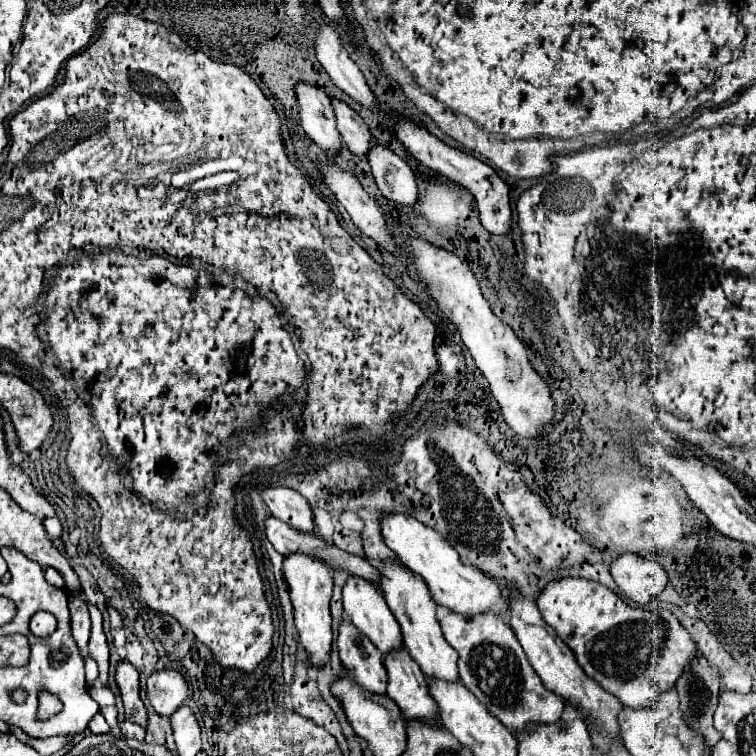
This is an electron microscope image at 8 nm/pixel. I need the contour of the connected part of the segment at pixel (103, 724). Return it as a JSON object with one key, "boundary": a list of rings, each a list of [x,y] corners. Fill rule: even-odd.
{"boundary":[[[101,713],[96,714],[88,724],[89,729],[94,734],[104,734],[109,732],[109,726]]]}

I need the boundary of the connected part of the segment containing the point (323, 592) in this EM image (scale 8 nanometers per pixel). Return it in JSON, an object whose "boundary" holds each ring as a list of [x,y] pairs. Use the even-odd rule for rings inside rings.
{"boundary":[[[300,551],[290,553],[284,557],[284,577],[288,583],[290,599],[296,613],[296,629],[300,633],[300,643],[310,653],[310,661],[314,667],[320,667],[330,659],[330,647],[332,647],[332,617],[330,617],[330,597],[332,597],[332,569],[310,555],[304,555]]]}

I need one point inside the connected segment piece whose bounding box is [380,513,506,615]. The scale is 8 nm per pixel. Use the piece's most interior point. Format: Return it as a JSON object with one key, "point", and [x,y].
{"point":[463,589]}

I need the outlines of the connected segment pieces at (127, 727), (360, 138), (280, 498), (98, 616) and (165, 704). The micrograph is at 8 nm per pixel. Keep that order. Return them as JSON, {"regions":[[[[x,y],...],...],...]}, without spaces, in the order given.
{"regions":[[[[124,721],[124,723],[120,725],[120,729],[122,729],[122,733],[124,733],[126,737],[130,737],[130,739],[138,739],[138,741],[144,741],[146,731],[144,731],[140,725],[130,723],[130,721]]],[[[332,99],[332,107],[334,107],[336,119],[338,119],[338,129],[342,133],[342,139],[346,143],[348,151],[354,155],[360,155],[360,157],[368,155],[368,151],[372,147],[372,135],[370,135],[368,125],[344,101]]],[[[264,487],[262,501],[276,519],[304,533],[310,533],[314,529],[312,507],[298,491],[290,487]]],[[[88,603],[88,611],[90,611],[90,619],[92,619],[92,635],[90,635],[90,643],[88,643],[88,651],[94,657],[94,661],[98,663],[100,669],[100,681],[108,687],[108,667],[110,667],[110,649],[108,649],[108,641],[102,629],[102,613]]],[[[174,669],[154,671],[148,677],[146,693],[154,711],[158,715],[170,717],[188,699],[188,683]]]]}

